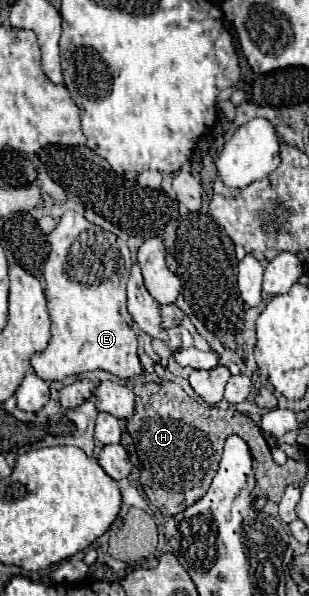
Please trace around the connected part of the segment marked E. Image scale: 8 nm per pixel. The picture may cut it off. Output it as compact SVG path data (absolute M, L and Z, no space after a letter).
M66 210L56 228L48 234L50 254L44 264L46 278L46 300L50 314L50 342L42 352L36 352L30 362L34 372L46 380L62 380L72 374L82 374L90 370L106 370L118 378L134 378L142 372L138 354L136 354L136 334L130 326L132 318L126 310L126 280L130 274L130 252L124 240L112 232L102 230L100 226L88 222L82 214Z

